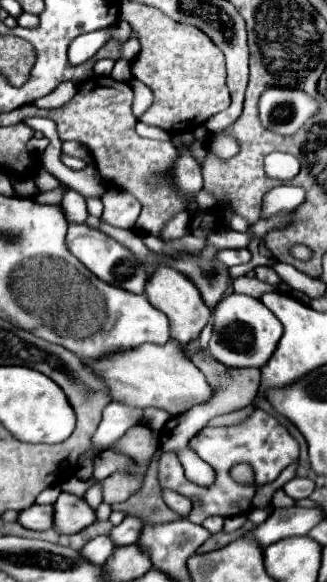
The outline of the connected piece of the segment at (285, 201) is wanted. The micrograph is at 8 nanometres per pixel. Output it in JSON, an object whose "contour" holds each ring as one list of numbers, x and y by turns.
{"contour":[[277,186,263,196,263,218,271,218,279,212,295,210,305,200,305,190,301,186]]}

